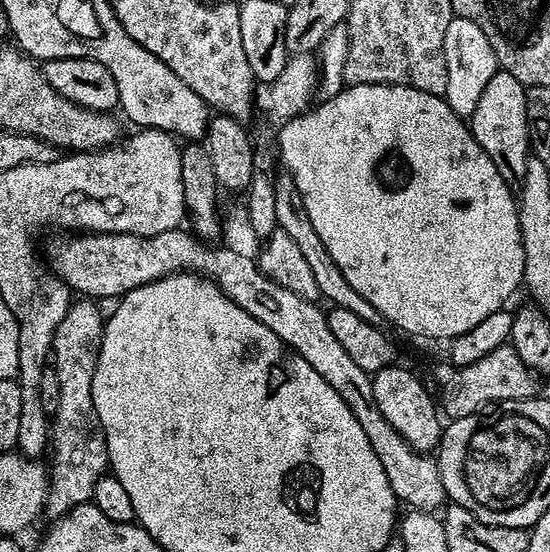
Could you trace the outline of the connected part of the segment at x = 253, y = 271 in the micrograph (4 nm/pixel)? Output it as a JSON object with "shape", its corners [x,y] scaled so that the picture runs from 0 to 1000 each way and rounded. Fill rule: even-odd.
{"shape":[[[338,413],[293,418],[285,426],[242,426],[240,422],[160,422],[138,420],[135,426],[107,426],[85,444],[82,473],[93,493],[105,498],[138,533],[158,542],[180,538],[225,538],[258,516],[278,513],[285,505],[304,502],[311,495],[353,491],[364,502],[380,502],[396,516],[398,525],[424,542],[442,563],[453,563],[460,578],[482,585],[504,614],[511,614],[524,632],[531,632],[642,745],[642,759],[656,766],[656,781],[671,793],[671,810],[678,810],[693,846],[700,846],[700,868],[707,868],[707,882],[715,882],[720,909],[740,913],[747,922],[767,922],[773,929],[791,929],[809,915],[809,895],[798,837],[789,826],[760,821],[693,752],[693,737],[685,737],[685,723],[678,723],[675,699],[676,678],[656,672],[649,658],[627,638],[627,629],[613,621],[605,600],[598,600],[595,567],[580,562],[575,547],[547,542],[547,534],[533,534],[533,527],[511,520],[511,513],[496,513],[471,489],[471,475],[462,464],[447,466],[427,451],[411,451],[398,440],[371,440],[353,420]]]}

